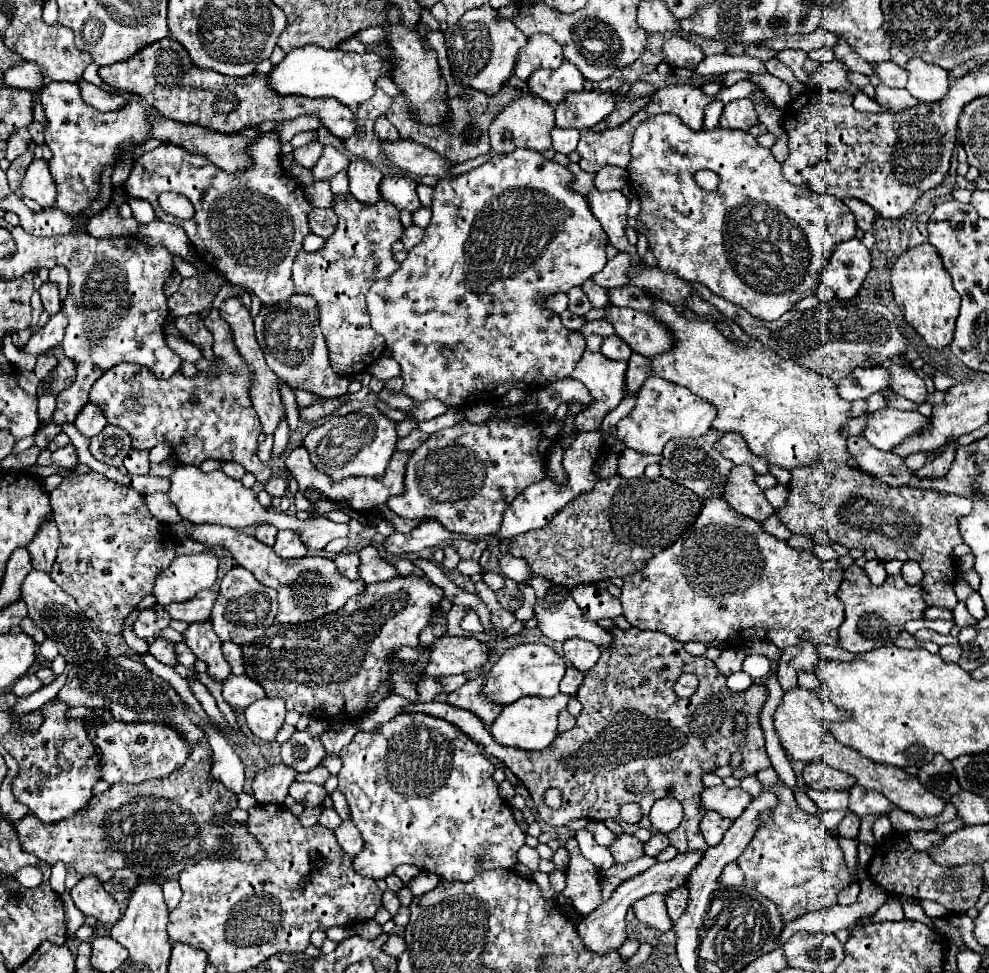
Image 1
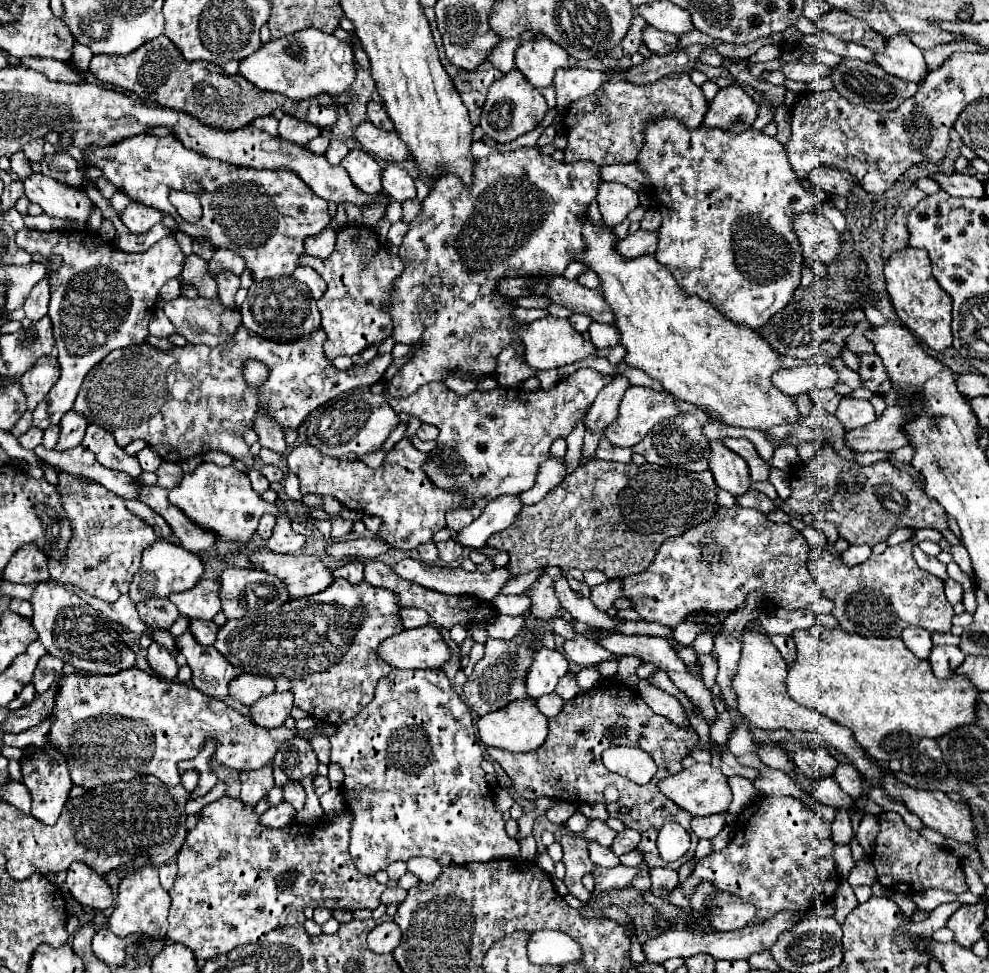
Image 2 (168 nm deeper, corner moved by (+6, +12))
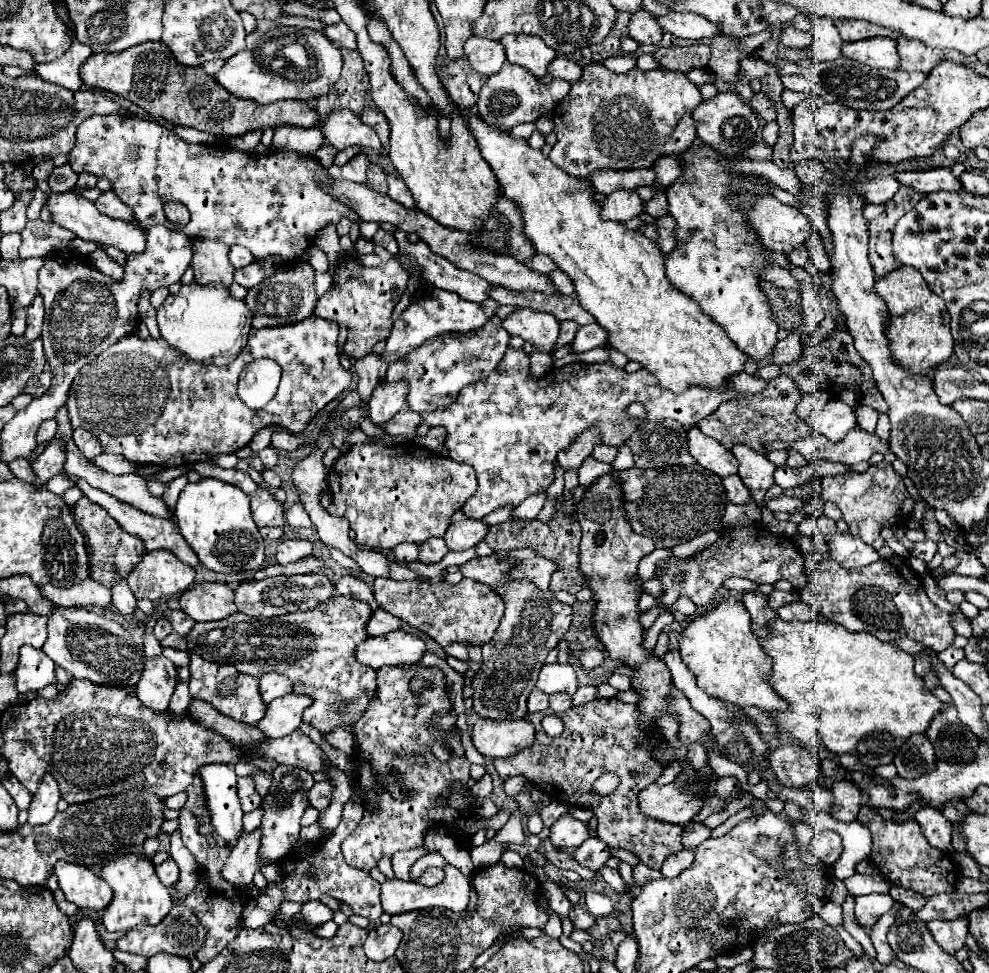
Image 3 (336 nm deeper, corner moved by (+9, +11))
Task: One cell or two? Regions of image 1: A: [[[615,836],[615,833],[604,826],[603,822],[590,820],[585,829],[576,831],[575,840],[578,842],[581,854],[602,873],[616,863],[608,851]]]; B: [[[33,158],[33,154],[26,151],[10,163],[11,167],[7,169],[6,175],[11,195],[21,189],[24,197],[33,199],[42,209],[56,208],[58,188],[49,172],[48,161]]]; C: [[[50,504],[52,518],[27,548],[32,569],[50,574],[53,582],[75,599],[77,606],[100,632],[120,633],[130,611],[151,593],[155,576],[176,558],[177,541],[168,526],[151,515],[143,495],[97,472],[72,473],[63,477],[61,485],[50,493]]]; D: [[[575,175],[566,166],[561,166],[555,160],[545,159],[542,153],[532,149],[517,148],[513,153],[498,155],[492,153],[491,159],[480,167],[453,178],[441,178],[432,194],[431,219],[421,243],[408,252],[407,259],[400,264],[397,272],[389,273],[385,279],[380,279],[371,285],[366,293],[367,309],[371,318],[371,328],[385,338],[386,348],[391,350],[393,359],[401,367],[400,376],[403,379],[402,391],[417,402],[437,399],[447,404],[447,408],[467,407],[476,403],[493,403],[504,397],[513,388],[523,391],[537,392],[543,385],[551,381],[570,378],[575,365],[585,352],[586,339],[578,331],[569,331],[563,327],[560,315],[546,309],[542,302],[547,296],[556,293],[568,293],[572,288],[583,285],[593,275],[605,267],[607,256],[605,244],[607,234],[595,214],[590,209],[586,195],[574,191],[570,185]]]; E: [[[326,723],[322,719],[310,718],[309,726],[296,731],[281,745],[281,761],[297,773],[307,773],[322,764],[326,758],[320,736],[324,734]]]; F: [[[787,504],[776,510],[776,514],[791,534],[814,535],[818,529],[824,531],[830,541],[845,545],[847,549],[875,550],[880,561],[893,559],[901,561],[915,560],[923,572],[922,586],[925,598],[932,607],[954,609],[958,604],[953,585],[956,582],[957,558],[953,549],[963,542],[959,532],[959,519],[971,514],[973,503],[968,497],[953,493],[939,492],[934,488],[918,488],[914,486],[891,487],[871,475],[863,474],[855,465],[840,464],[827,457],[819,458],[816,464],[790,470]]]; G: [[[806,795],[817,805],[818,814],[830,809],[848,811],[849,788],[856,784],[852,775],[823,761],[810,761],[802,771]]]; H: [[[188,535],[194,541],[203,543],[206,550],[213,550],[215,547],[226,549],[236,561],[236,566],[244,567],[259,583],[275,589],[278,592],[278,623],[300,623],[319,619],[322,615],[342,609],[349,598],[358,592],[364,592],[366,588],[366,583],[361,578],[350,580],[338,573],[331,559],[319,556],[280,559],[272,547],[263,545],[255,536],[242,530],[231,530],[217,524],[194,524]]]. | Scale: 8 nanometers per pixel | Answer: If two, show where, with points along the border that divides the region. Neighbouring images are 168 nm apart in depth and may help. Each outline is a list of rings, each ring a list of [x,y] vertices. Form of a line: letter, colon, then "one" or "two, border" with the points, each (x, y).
A: two, border (586, 828), (598, 844), (607, 847)
B: two, border (34, 160), (28, 165), (19, 184), (20, 188)
C: two, border (53, 518), (58, 528), (59, 543), (50, 573)
D: one
E: one
F: one
G: two, border (806, 788), (816, 790), (847, 790)
H: one

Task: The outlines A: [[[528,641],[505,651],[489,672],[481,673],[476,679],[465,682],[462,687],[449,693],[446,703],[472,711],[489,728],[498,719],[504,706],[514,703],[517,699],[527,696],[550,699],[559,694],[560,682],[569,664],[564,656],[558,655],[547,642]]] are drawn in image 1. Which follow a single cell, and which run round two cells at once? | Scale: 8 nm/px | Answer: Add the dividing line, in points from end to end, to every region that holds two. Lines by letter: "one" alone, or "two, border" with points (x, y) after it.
A: two, border (486, 672), (483, 692), (503, 706)

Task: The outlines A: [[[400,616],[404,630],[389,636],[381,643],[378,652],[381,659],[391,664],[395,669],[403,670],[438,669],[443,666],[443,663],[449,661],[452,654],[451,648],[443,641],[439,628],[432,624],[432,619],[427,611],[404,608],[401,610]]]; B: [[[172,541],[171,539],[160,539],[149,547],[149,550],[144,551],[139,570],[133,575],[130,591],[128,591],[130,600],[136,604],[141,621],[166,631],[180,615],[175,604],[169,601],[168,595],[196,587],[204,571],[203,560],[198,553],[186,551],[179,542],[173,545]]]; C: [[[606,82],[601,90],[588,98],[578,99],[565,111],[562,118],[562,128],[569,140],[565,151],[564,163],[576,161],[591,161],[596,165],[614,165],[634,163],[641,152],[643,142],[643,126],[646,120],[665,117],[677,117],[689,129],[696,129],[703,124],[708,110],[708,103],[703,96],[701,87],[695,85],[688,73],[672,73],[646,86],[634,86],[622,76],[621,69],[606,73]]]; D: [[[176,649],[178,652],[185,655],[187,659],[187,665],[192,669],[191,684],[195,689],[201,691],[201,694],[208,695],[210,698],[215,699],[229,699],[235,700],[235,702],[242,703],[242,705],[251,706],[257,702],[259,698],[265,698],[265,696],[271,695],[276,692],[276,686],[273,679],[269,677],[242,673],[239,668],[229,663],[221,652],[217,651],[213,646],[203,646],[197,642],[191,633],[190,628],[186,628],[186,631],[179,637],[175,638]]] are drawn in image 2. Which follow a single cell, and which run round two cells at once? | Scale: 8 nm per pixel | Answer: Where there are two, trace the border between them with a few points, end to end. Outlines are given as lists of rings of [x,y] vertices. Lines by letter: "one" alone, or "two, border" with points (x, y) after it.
A: two, border (431, 624), (417, 626), (404, 630)
B: two, border (167, 597), (151, 594), (136, 604)
C: one
D: two, border (242, 673), (239, 673), (227, 685), (228, 696)

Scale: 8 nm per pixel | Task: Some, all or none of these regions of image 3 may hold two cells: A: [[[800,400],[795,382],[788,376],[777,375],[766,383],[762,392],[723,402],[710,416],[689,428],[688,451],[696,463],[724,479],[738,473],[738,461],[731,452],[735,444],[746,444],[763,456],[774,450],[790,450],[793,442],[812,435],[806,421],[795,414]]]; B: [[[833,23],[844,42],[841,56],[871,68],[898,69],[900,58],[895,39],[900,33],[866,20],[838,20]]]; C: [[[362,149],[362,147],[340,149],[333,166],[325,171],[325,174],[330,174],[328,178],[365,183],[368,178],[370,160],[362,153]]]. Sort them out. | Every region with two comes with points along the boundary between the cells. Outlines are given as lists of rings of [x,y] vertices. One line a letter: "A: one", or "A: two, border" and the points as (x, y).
A: two, border (697, 425), (703, 433), (717, 439), (730, 451)
B: two, border (894, 39), (887, 36), (874, 36), (844, 43)
C: two, border (361, 153), (354, 155), (346, 163), (341, 165), (334, 164)

